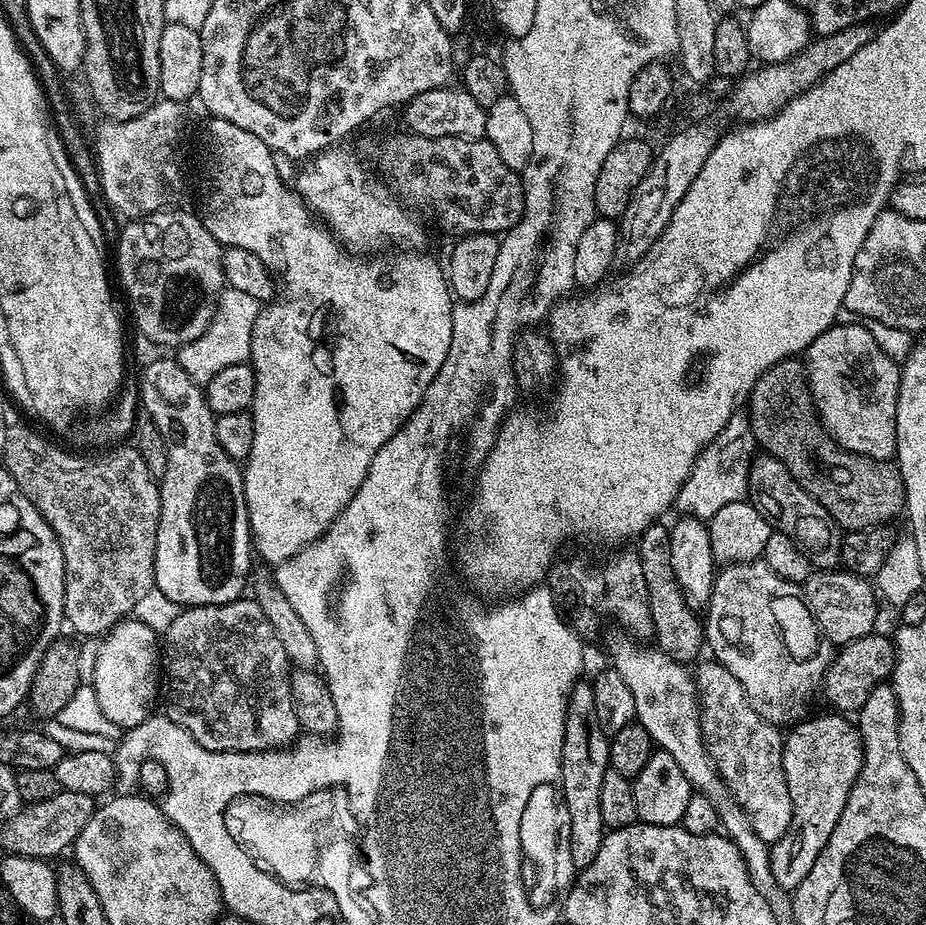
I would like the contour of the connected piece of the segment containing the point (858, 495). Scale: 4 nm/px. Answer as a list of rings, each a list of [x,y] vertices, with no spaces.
[[[803,359],[780,360],[770,366],[770,370],[762,373],[746,401],[746,414],[752,421],[752,432],[756,435],[757,445],[767,455],[784,463],[792,477],[836,519],[841,529],[884,526],[892,522],[888,520],[894,519],[899,512],[901,515],[904,508],[904,479],[899,467],[892,460],[875,460],[873,456],[851,452],[837,443],[820,420],[820,413],[816,411],[816,401],[812,399],[812,389],[808,386],[808,373]]]

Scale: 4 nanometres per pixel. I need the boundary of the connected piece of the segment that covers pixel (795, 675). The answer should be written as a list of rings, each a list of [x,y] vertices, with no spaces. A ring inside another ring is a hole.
[[[763,559],[737,560],[725,563],[717,571],[716,580],[712,584],[712,597],[708,599],[706,605],[706,611],[708,611],[708,620],[706,616],[706,644],[709,649],[712,647],[711,655],[719,664],[726,666],[726,670],[730,670],[730,674],[734,674],[734,678],[738,678],[738,682],[742,682],[742,686],[748,695],[748,701],[754,706],[754,710],[760,713],[764,719],[777,726],[785,726],[784,724],[788,723],[788,725],[791,725],[805,715],[804,703],[807,702],[808,695],[815,688],[817,691],[821,687],[824,674],[828,671],[828,667],[832,665],[834,655],[833,645],[822,635],[820,627],[816,625],[816,620],[810,614],[808,603],[804,600],[803,595],[796,593],[795,596],[792,590],[794,590],[794,584],[779,577]]]

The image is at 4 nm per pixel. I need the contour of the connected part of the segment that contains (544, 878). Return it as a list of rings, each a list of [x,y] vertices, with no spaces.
[[[555,783],[538,786],[534,794],[530,794],[530,802],[526,802],[526,810],[522,814],[520,850],[523,859],[536,867],[536,877],[530,880],[530,899],[533,904],[548,906],[556,895],[559,897],[567,893],[578,870],[570,852],[570,810],[564,801],[563,791]]]

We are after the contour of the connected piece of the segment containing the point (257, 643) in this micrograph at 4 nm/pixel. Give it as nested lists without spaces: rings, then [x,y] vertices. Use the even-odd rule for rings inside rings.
[[[241,598],[239,600],[232,600],[228,604],[197,604],[195,606],[185,607],[183,610],[177,612],[180,613],[169,622],[168,629],[162,632],[162,672],[166,677],[166,688],[168,684],[168,708],[166,708],[166,715],[178,726],[185,728],[206,750],[214,750],[215,752],[274,752],[278,748],[289,747],[302,732],[300,723],[298,722],[298,714],[296,713],[296,703],[292,701],[292,673],[294,671],[294,665],[292,661],[288,659],[286,650],[282,646],[282,638],[278,638],[274,626],[270,626],[270,618],[266,618],[262,606],[256,603],[255,599]]]

